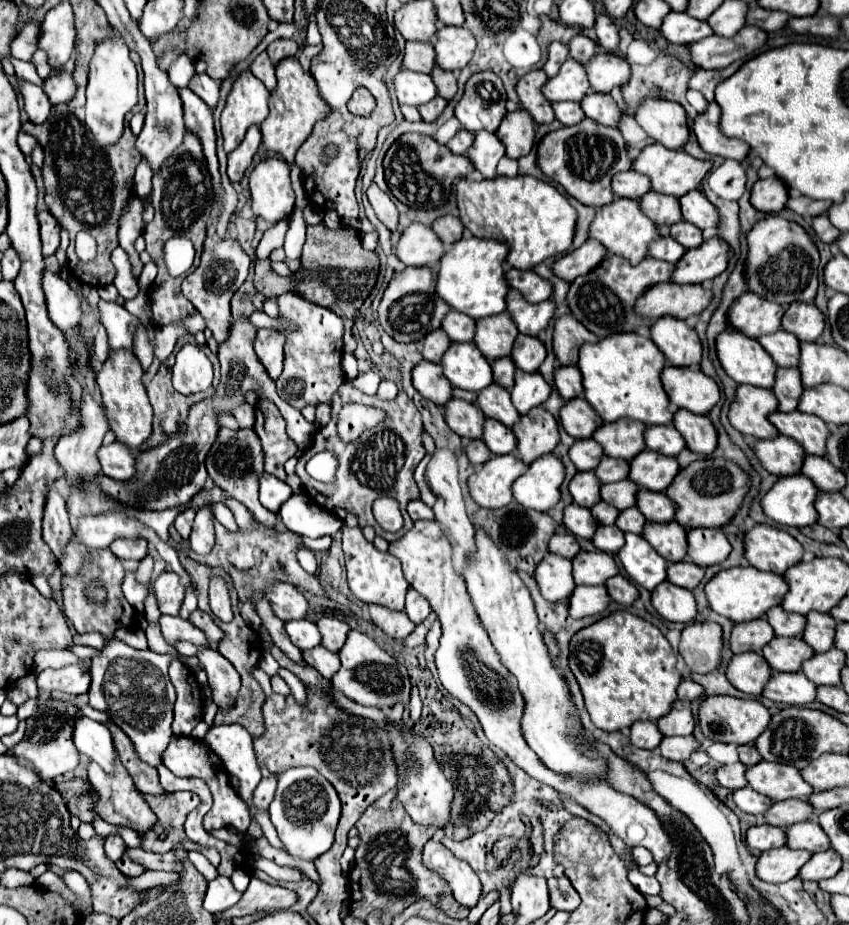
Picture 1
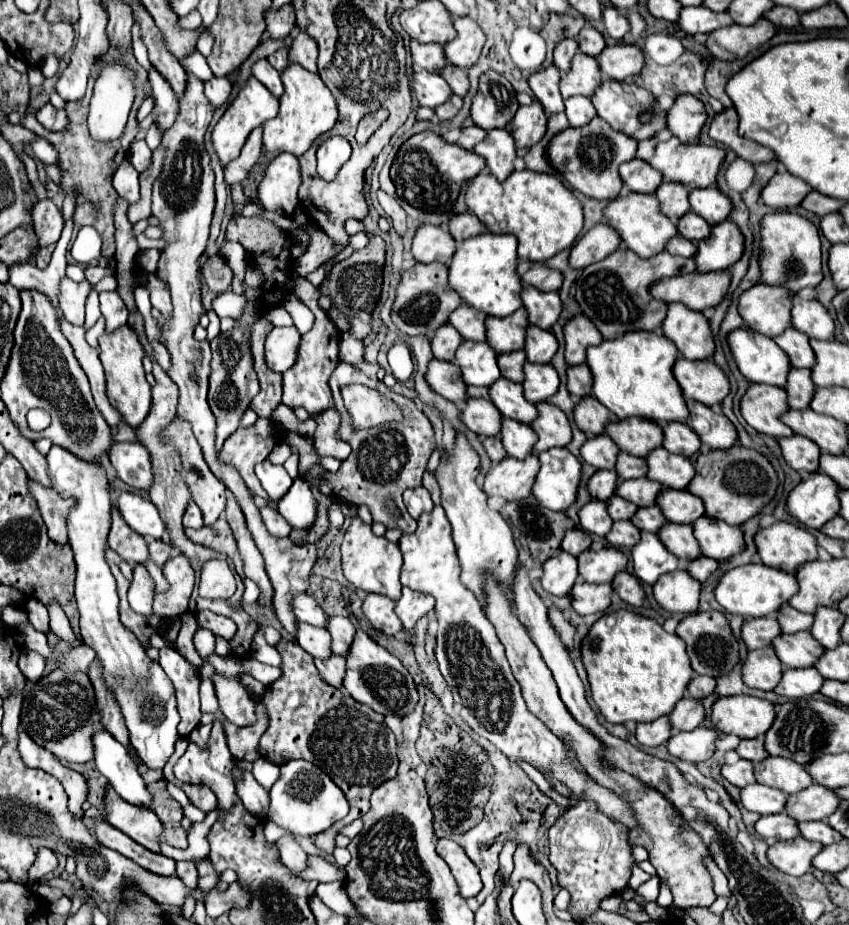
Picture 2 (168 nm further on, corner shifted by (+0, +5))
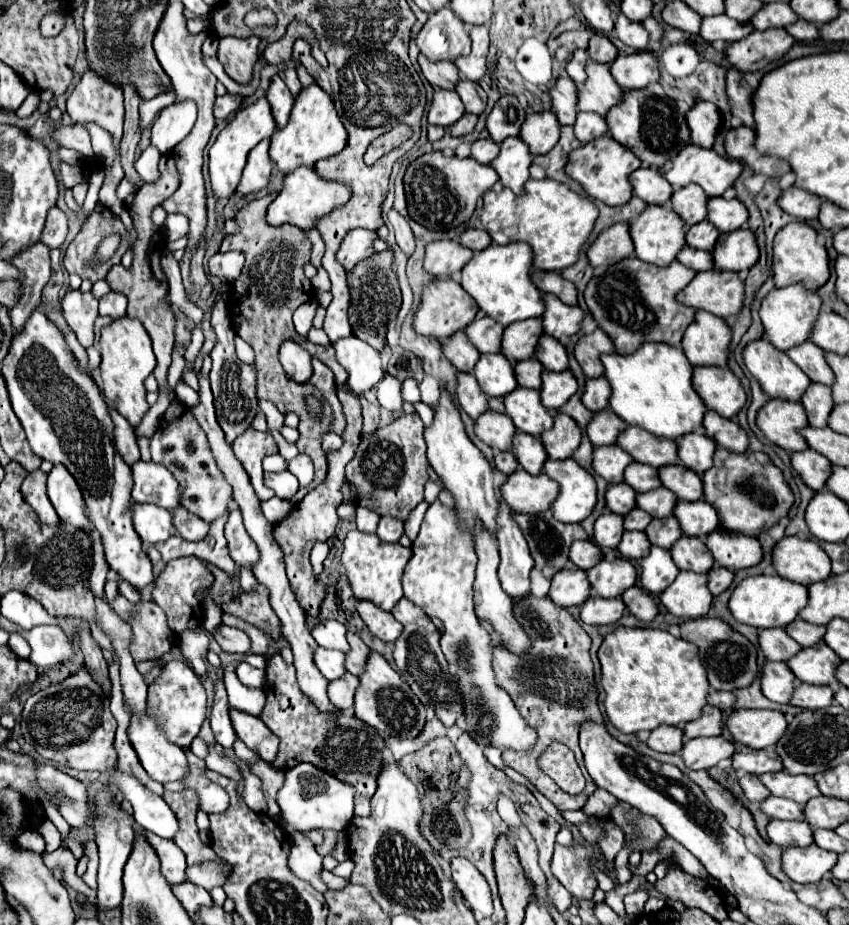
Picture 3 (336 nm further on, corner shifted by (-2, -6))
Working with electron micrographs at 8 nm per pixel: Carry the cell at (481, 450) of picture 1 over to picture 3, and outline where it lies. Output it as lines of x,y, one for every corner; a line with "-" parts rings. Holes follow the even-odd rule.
495,452
495,468
503,474
513,474
517,470
517,460
513,452

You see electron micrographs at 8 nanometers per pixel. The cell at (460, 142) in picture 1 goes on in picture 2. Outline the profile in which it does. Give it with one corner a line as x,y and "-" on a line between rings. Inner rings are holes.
477,125
463,127
463,135
461,135
461,139
457,141
457,145
461,145
461,147
467,149
467,151
473,151
473,147
475,147
477,143
481,143
485,137
487,137
487,131
485,131
485,129
479,129

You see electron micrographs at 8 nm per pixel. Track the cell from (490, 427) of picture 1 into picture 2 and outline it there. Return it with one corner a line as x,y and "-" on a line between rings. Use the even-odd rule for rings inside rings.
503,419
503,429
501,429
501,441
511,457
525,459
533,455
533,445
537,441
535,431
531,425
513,421
513,419

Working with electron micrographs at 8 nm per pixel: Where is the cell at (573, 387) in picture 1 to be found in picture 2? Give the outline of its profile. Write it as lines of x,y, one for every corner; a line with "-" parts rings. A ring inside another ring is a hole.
575,365
567,369
567,389
571,395
587,397
593,387
593,375
589,365

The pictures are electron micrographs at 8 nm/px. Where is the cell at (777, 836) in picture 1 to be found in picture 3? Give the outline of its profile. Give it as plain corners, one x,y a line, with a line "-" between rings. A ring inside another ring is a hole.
771,820
767,824
767,836
773,844
777,844
781,848
813,844
813,830
805,820
799,820
799,822

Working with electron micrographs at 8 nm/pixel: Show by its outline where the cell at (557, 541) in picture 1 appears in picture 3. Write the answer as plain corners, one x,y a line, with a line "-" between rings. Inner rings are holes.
583,540
583,542
575,542
571,544
571,552
569,552
569,560
579,566
581,570
589,570
593,568
597,562
601,562
603,554
601,548
591,542
591,540

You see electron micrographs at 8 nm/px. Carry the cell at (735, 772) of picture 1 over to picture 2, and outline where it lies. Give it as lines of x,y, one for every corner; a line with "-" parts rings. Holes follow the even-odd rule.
745,759
737,761
735,765
723,765
721,773
723,773
723,777
725,777
729,783
737,785
739,789
743,789
743,787
755,783
753,763
751,763
751,761
745,761

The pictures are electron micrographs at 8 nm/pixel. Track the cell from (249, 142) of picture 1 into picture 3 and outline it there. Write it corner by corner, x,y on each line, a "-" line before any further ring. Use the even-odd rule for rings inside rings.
261,140
247,158
247,166
243,170
237,194
251,194
269,184
271,176
271,158
267,154
269,150
269,140

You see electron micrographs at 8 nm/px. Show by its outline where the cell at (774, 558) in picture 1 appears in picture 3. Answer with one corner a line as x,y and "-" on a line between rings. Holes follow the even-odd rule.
785,536
783,540
779,540
775,546
773,546
773,558
771,558
771,564
775,568
775,572
781,576
781,578
787,578
787,580
793,580
793,582
799,582
803,586
809,586
809,582
821,582
825,578
831,576
831,560
829,556
821,550
821,546
813,540
801,540
797,536

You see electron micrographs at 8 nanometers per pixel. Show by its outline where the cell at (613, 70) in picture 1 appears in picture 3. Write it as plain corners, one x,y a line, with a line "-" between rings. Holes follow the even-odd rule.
635,52
629,56
617,56
611,64
611,74
623,90
645,88
649,82
657,82
657,56
653,52

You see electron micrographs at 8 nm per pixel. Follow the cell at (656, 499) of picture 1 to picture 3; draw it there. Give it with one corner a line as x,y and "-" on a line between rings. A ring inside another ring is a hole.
697,500
697,502
677,502
677,506
673,510
673,516
679,520
681,530
687,536
703,538
707,532
713,532
713,530
719,528
717,512
705,500

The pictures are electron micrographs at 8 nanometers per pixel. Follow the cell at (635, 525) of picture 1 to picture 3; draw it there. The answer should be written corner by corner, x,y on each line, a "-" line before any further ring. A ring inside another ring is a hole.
675,516
663,518
663,520
653,520
647,528
645,528
647,538
651,540
651,544
661,546
661,548
671,548
675,544
675,540
683,534
679,528
679,522
675,520

